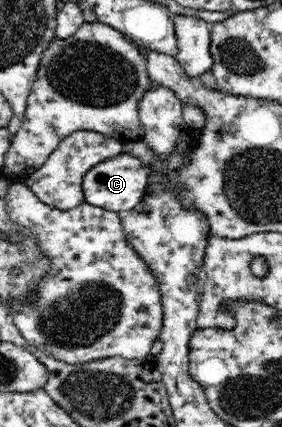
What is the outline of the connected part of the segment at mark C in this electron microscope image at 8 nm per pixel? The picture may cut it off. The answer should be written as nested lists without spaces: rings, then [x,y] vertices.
[[[126,152],[98,163],[88,170],[82,179],[85,202],[119,214],[122,211],[132,210],[147,191],[149,172],[149,167],[144,165],[139,158]]]

